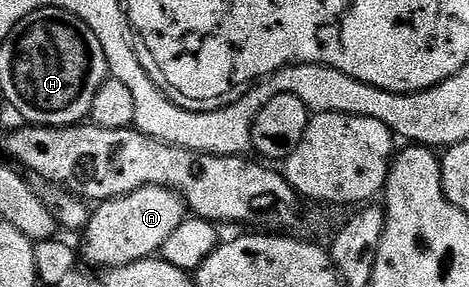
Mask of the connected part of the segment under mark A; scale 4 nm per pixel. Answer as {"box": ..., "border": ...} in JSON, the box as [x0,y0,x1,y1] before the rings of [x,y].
{"box":[81,187,189,265],"border":[[[142,187],[128,195],[122,195],[116,199],[105,199],[98,204],[99,207],[90,212],[86,227],[81,232],[83,238],[83,251],[91,263],[103,263],[102,265],[122,265],[124,263],[136,263],[142,259],[150,259],[162,252],[165,240],[181,225],[183,219],[188,218],[189,208],[183,202],[182,197],[176,191],[170,191],[167,187]]]}

